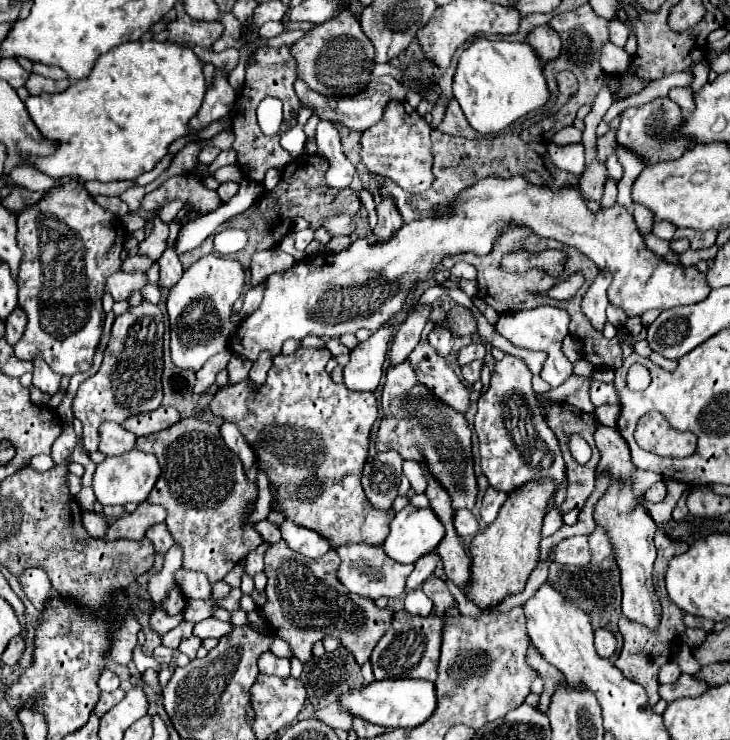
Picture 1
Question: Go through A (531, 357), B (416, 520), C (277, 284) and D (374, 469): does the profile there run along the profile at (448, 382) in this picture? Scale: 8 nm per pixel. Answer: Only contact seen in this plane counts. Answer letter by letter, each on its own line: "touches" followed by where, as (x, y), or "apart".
A: apart
B: apart
C: apart
D: apart

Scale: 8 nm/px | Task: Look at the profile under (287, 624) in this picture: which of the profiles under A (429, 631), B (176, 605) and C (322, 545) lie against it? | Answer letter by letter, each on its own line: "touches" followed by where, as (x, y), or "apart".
A: touches (381, 637)
B: apart
C: touches (302, 554)

